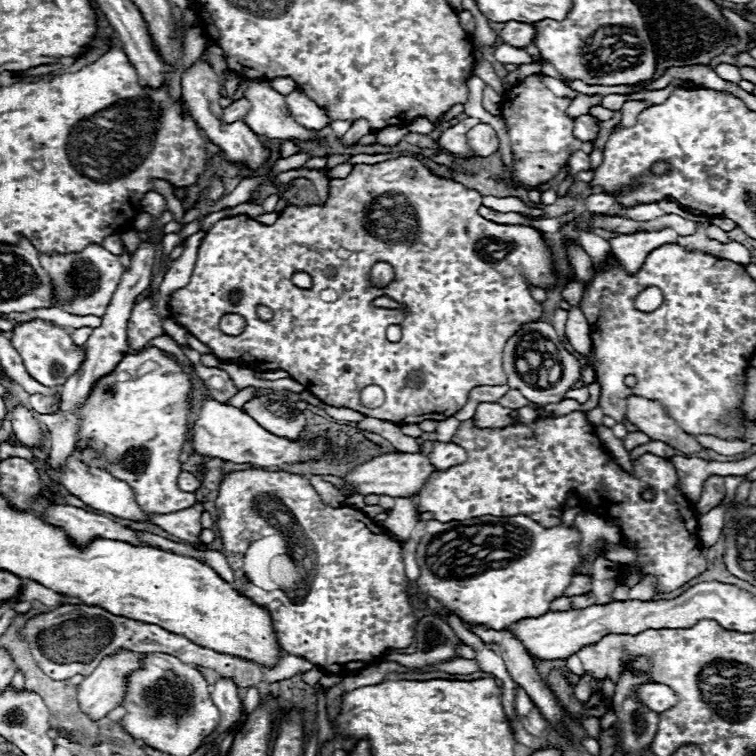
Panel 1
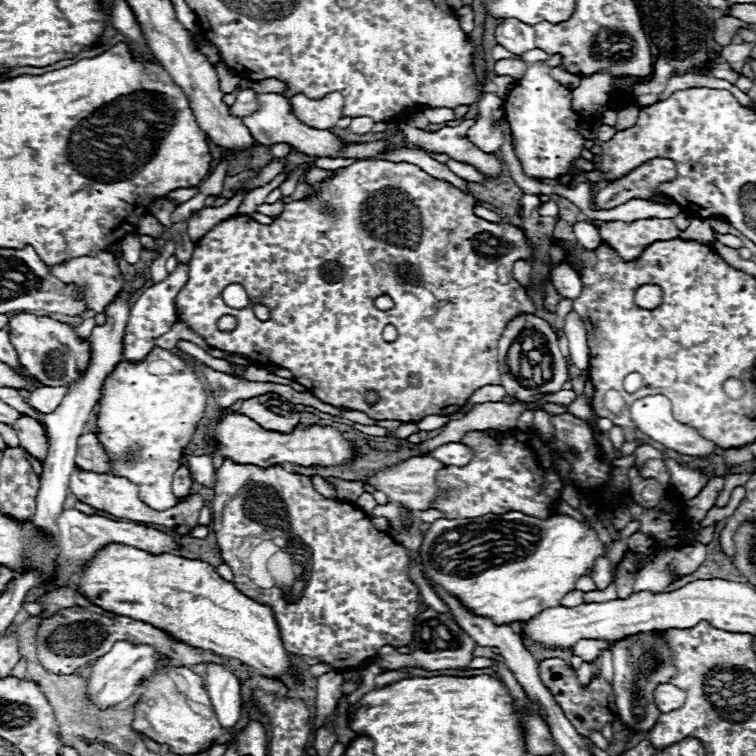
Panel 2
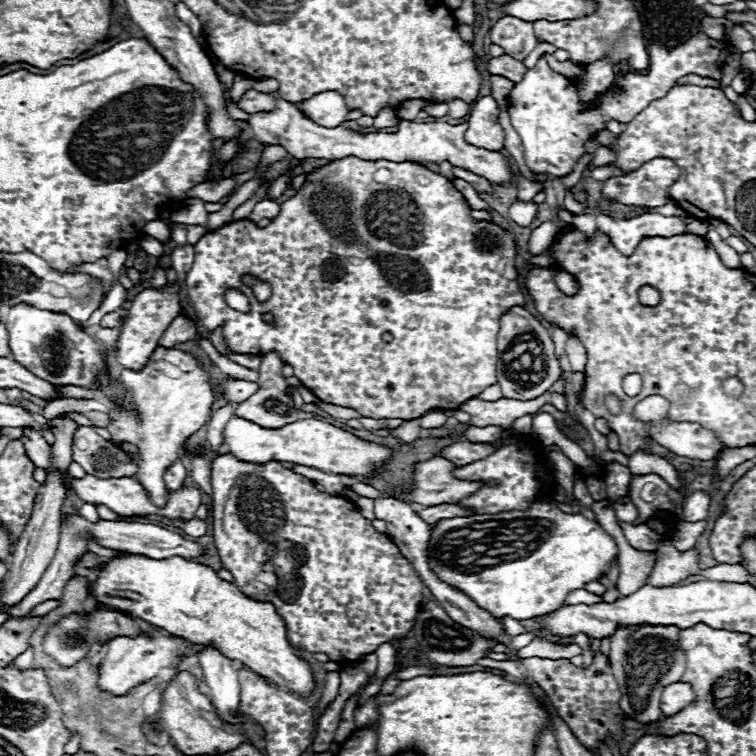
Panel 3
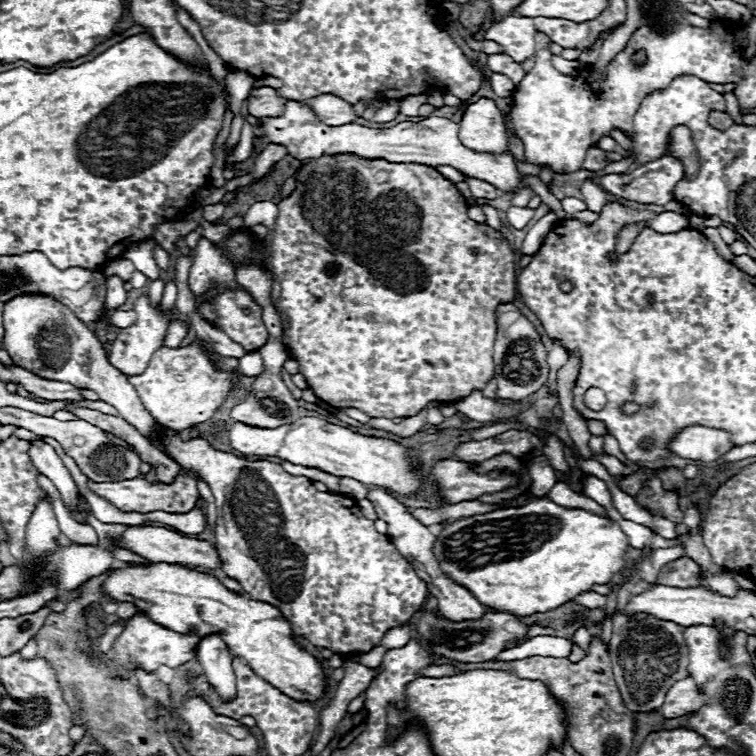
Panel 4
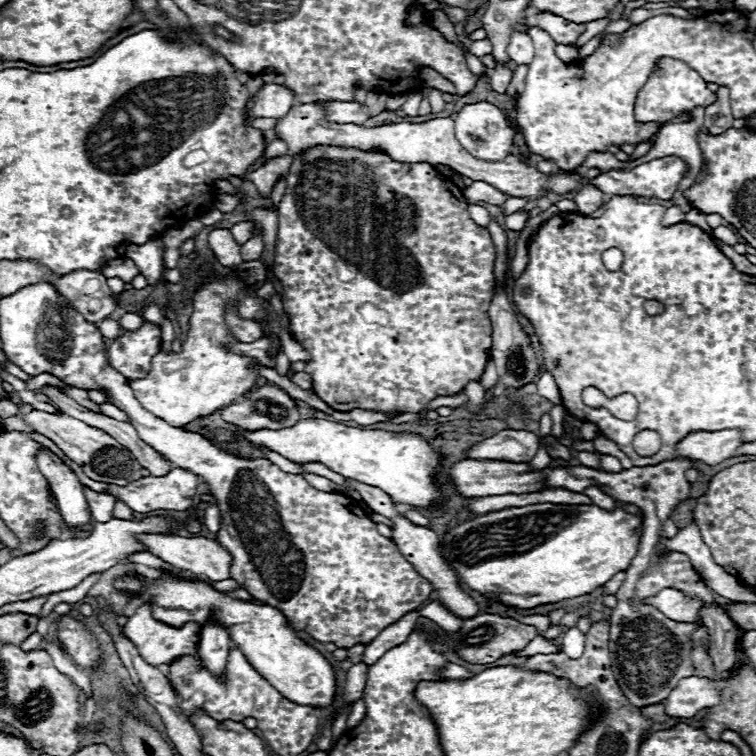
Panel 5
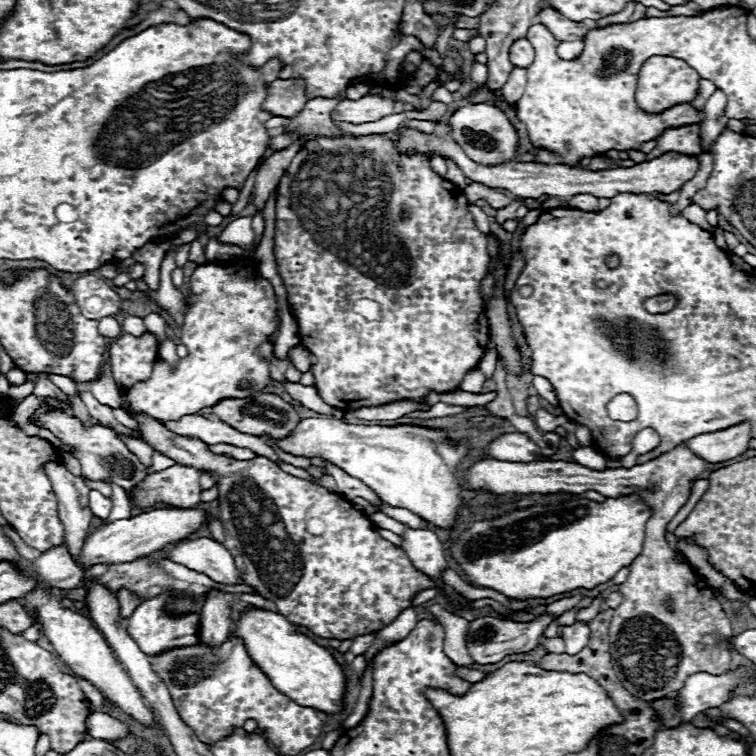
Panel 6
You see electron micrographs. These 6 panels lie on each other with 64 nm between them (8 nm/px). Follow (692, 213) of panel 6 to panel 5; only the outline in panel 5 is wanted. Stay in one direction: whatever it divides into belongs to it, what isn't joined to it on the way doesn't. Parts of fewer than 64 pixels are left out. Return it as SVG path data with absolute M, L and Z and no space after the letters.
M696 208L691 209L689 212L685 214L685 221L692 225L696 225L703 229L705 232L711 232L712 229L706 222L706 214L698 211Z

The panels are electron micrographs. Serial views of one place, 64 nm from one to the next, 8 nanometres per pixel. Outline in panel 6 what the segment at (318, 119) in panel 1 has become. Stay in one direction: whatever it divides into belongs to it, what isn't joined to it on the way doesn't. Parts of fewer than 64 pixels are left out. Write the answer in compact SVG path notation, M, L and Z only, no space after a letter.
M384 90L384 98L378 96L364 96L360 100L342 100L332 110L332 120L350 122L350 124L364 124L374 122L384 116L394 114L392 92Z

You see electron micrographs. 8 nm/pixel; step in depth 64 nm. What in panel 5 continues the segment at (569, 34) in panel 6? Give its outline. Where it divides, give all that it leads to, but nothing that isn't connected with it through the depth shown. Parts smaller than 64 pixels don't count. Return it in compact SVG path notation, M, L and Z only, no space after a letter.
M549 12L532 14L530 26L546 30L556 44L566 44L566 46L576 44L580 34L584 34L586 30L585 24L576 24Z

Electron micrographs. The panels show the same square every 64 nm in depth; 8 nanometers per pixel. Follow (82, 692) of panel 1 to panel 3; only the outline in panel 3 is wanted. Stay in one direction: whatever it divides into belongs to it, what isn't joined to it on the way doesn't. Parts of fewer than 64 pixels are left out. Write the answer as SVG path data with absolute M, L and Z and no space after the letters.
M148 630L152 632L152 638L138 636L138 638L114 638L108 646L108 654L104 656L100 664L100 676L98 676L98 686L114 696L122 696L130 692L134 686L140 686L154 678L160 668L172 666L172 660L178 656L188 656L186 650L192 646L190 642L176 638L176 636L162 636L160 630Z

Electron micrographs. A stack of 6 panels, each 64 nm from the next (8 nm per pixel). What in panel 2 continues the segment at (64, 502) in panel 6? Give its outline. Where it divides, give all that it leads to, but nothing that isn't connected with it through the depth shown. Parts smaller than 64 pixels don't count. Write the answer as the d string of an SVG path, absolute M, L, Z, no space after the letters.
M22 414L22 418L18 418L12 426L18 432L20 438L20 446L30 452L32 456L36 456L38 460L44 460L48 454L48 438L46 432L42 428L42 424L26 414Z

